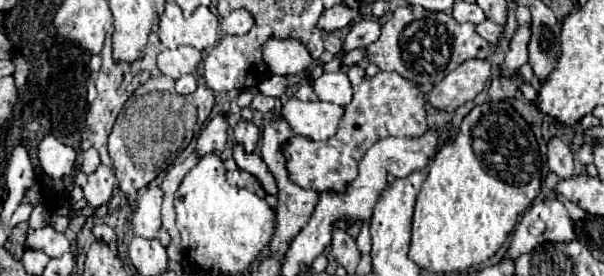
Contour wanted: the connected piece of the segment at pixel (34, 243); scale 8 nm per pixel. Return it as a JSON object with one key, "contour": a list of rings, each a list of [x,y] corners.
{"contour":[[[44,226],[40,230],[30,230],[26,246],[34,248],[34,250],[44,250],[50,258],[58,258],[70,250],[68,238],[62,232],[54,230],[52,226]]]}

